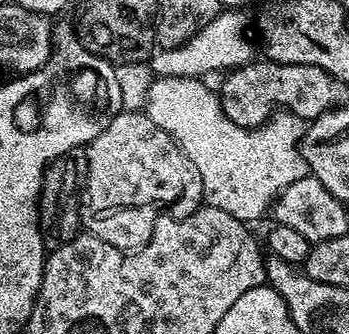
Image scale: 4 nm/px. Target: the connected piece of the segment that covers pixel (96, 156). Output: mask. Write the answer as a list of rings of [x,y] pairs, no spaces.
[[[122,110],[111,125],[99,133],[99,137],[90,141],[87,166],[83,172],[83,190],[79,195],[82,228],[88,234],[107,241],[107,245],[115,245],[120,251],[127,252],[138,251],[151,241],[155,221],[162,215],[168,213],[174,219],[182,219],[203,203],[203,181],[199,177],[199,169],[195,169],[195,161],[191,161],[191,157],[187,157],[181,146],[170,135],[163,133],[155,121],[137,111]]]

